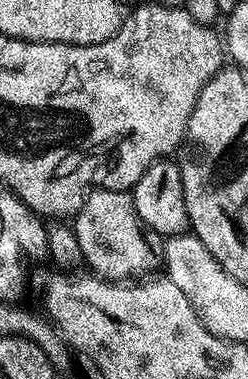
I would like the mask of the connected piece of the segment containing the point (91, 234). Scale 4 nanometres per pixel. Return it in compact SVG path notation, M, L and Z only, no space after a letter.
M99 188L91 191L87 195L84 206L78 212L77 216L73 217L72 227L76 234L76 239L80 241L80 250L85 267L91 273L97 274L103 280L111 282L126 282L131 279L130 276L134 272L134 256L150 256L155 255L156 244L152 239L151 233L148 231L145 222L140 218L140 214L136 214L136 202L133 195L129 191L117 192L116 190L104 190Z

